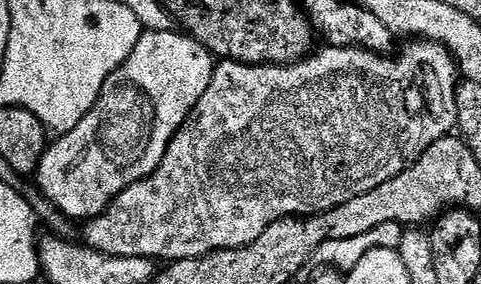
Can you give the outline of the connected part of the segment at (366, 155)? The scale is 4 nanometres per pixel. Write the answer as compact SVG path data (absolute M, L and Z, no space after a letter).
M423 39L413 40L405 45L408 46L401 51L400 58L359 47L324 47L321 53L313 52L307 59L298 61L295 65L242 65L239 61L221 60L213 74L208 94L200 100L190 124L181 129L172 141L172 146L164 157L164 164L145 181L131 185L120 193L107 213L87 222L87 244L111 257L150 257L161 262L164 260L164 263L189 261L192 257L205 257L208 253L217 253L223 249L241 249L257 241L270 226L282 219L331 213L332 210L350 203L350 199L358 199L358 195L366 195L366 191L374 191L374 187L390 183L390 179L402 175L411 165L415 165L431 145L449 136L457 128L462 108L462 97L458 89L456 93L456 84L462 81L462 77L458 72L458 62L448 52L448 48L436 41Z

